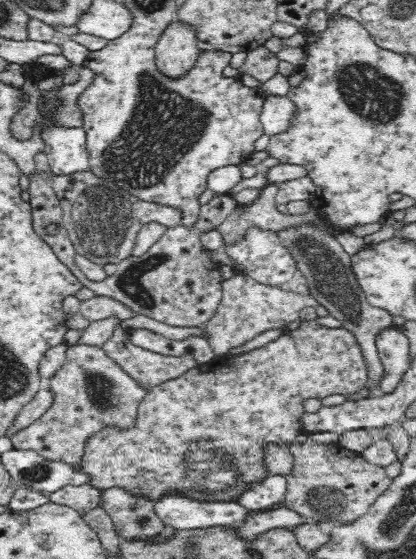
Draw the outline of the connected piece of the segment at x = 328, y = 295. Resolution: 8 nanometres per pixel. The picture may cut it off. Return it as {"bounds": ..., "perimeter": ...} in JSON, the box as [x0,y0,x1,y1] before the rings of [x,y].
{"bounds":[277,221,394,398],"perimeter":[[[304,221],[298,227],[286,227],[277,231],[281,244],[288,250],[292,260],[296,262],[295,267],[306,279],[303,291],[325,307],[334,319],[342,324],[344,331],[354,334],[354,338],[361,349],[361,356],[367,369],[368,398],[382,394],[380,383],[383,378],[383,363],[379,358],[375,339],[380,329],[390,327],[393,323],[394,314],[390,310],[380,308],[368,302],[362,286],[358,284],[358,278],[354,274],[353,264],[350,255],[344,251],[335,233],[327,231],[325,227],[317,225],[314,221]]]}

